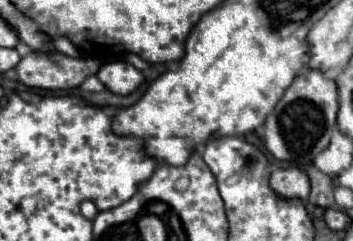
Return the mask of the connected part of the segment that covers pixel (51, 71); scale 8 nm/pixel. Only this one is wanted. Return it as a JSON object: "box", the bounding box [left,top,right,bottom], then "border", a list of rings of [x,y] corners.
{"box":[16,52,100,90],"border":[[[32,52],[16,66],[18,80],[30,88],[42,90],[70,90],[80,86],[88,76],[96,74],[100,62],[94,58],[68,58],[60,52],[38,54]]]}

